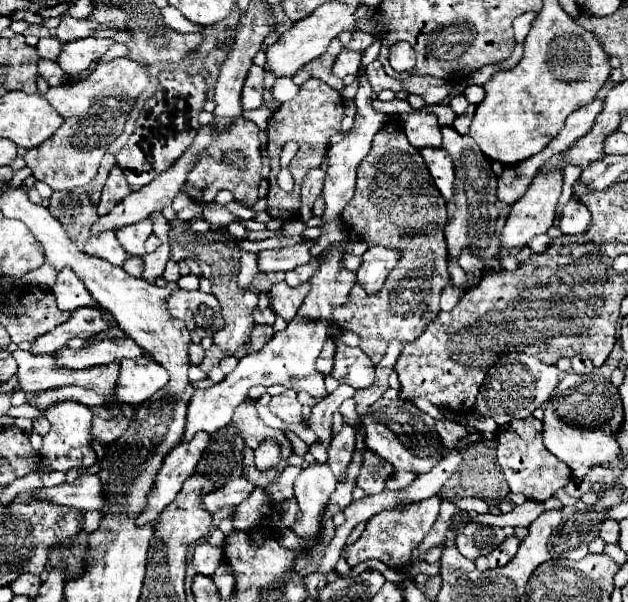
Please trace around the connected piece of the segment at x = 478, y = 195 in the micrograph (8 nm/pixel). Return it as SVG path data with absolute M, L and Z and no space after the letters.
M441 128L443 132L443 148L453 158L455 170L455 198L447 202L447 224L445 224L445 238L449 244L451 258L459 258L463 246L469 246L473 254L479 256L481 244L487 244L495 234L495 220L497 220L497 176L491 170L489 158L481 154L481 148L473 142L473 138L457 134L453 128Z

